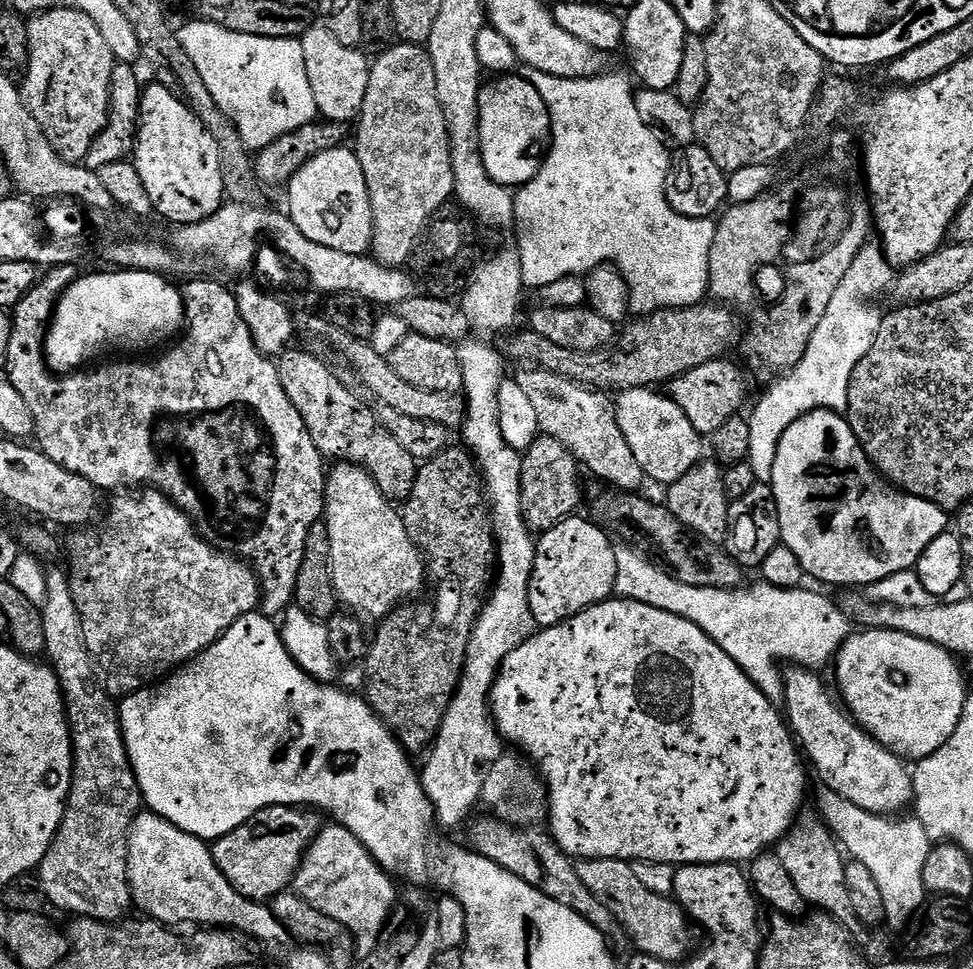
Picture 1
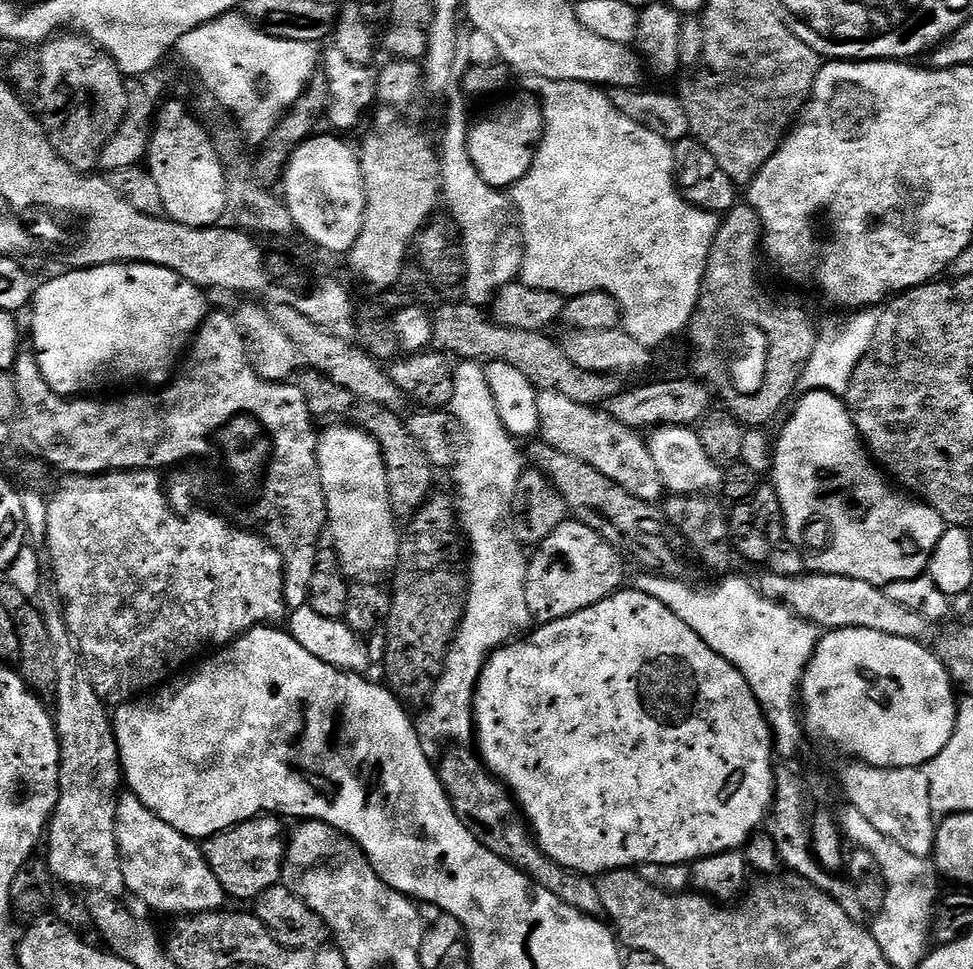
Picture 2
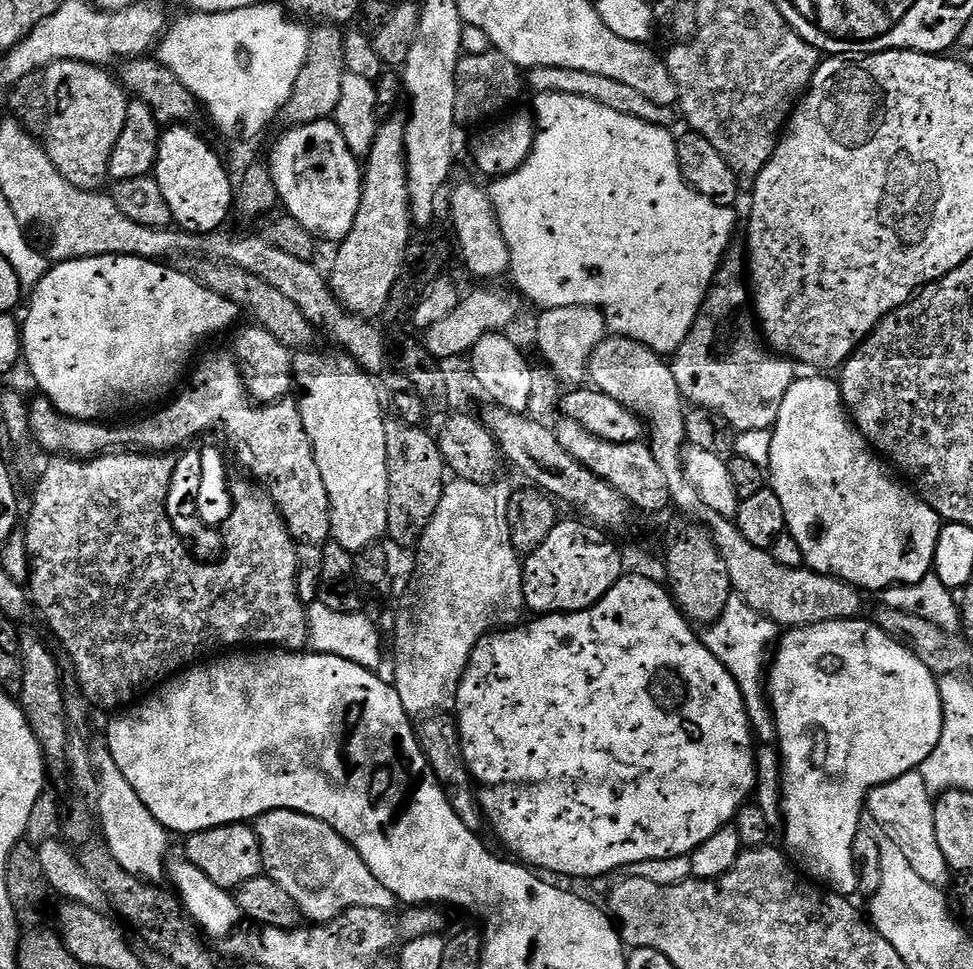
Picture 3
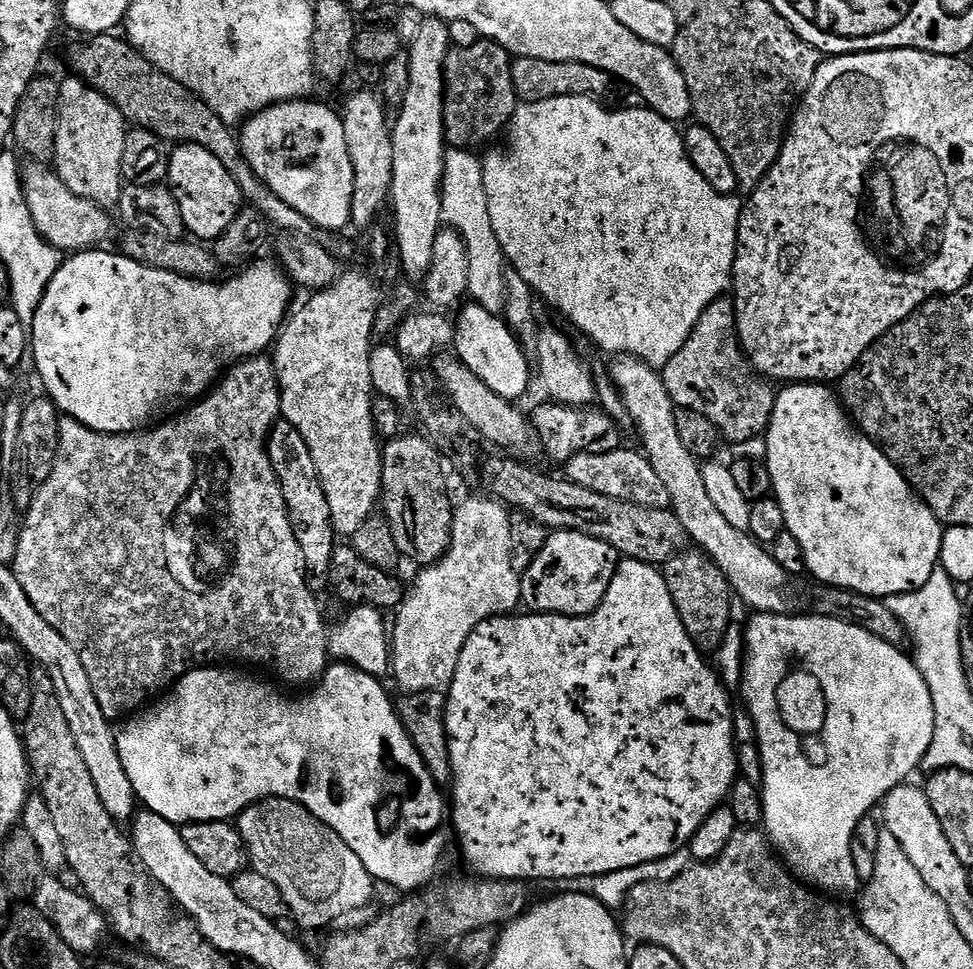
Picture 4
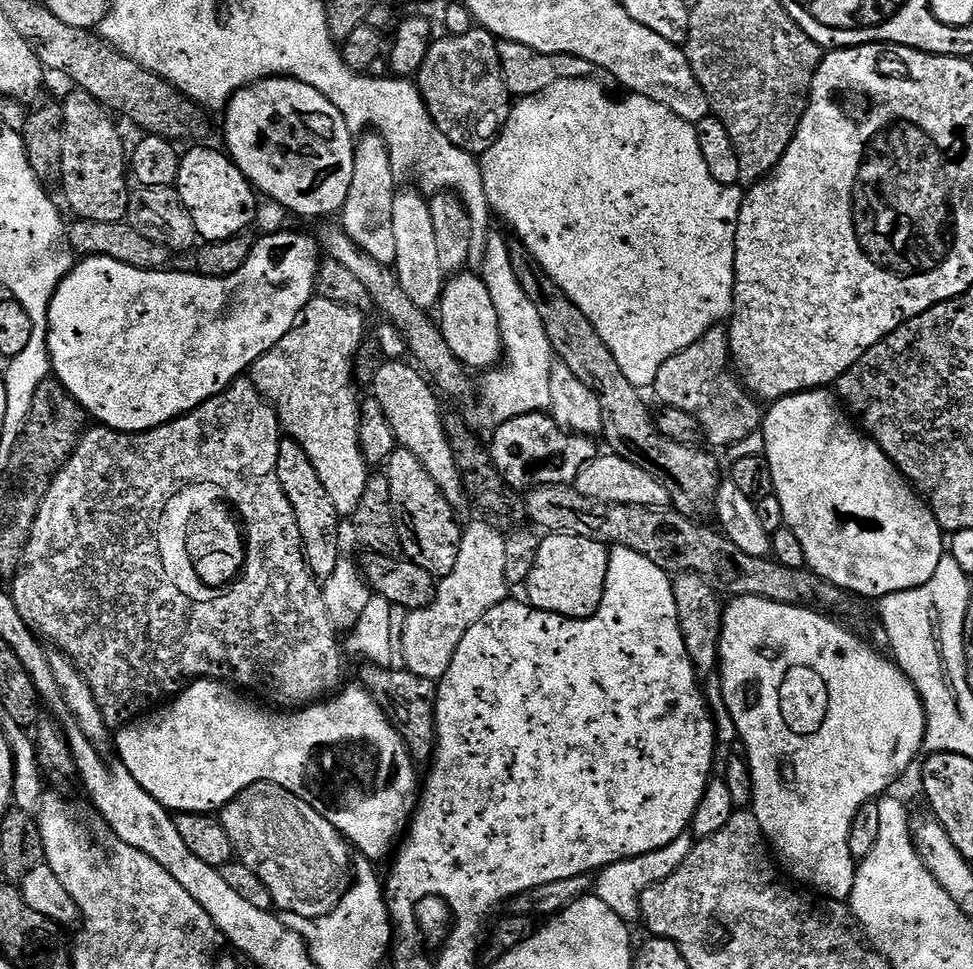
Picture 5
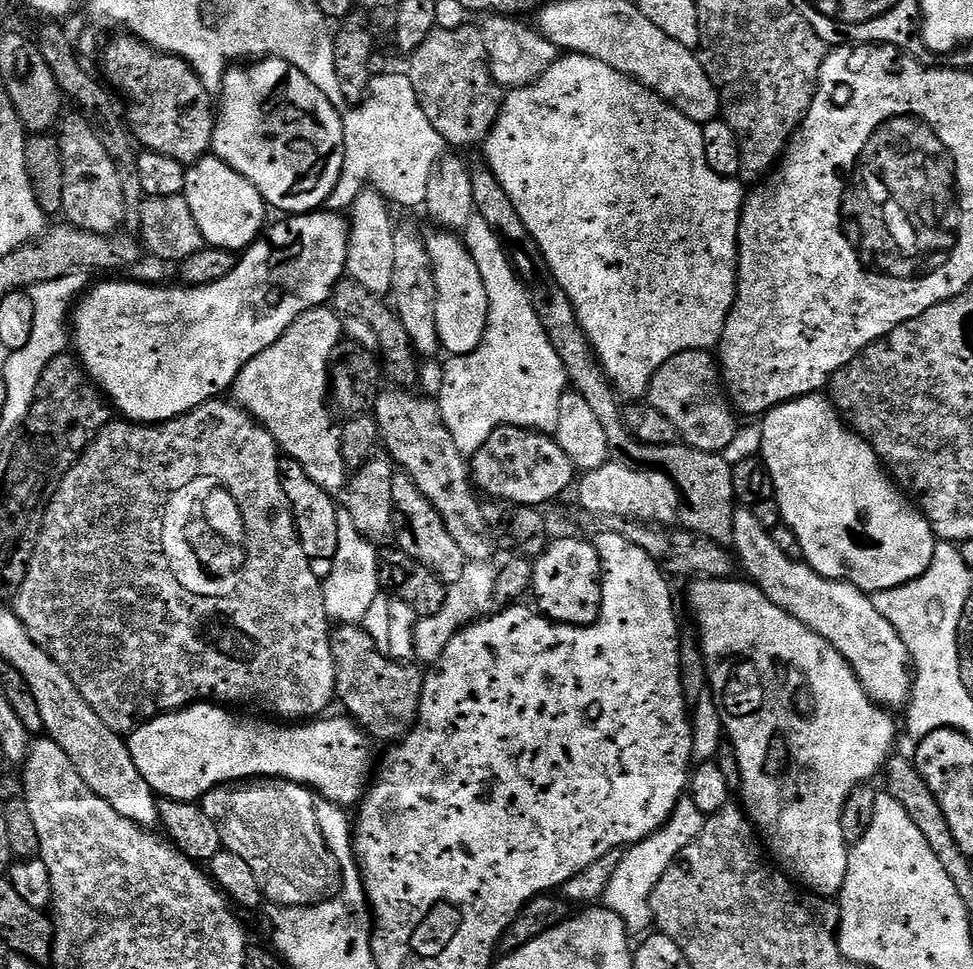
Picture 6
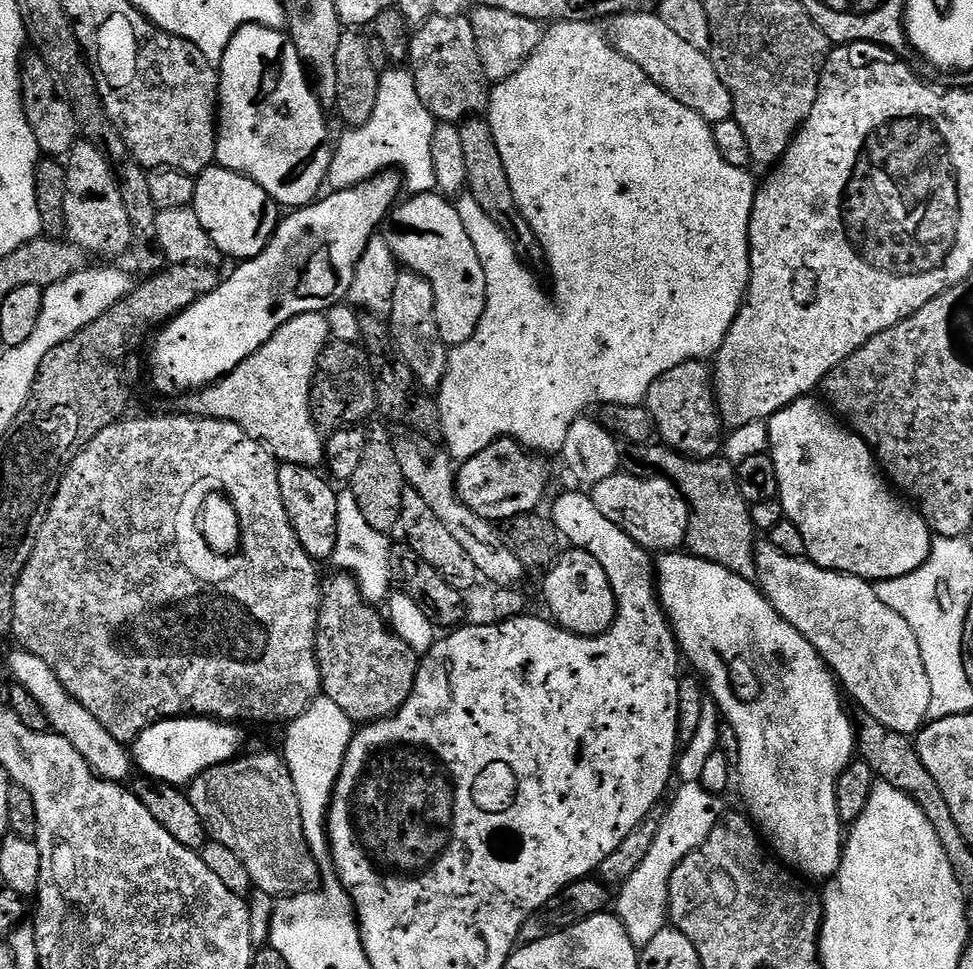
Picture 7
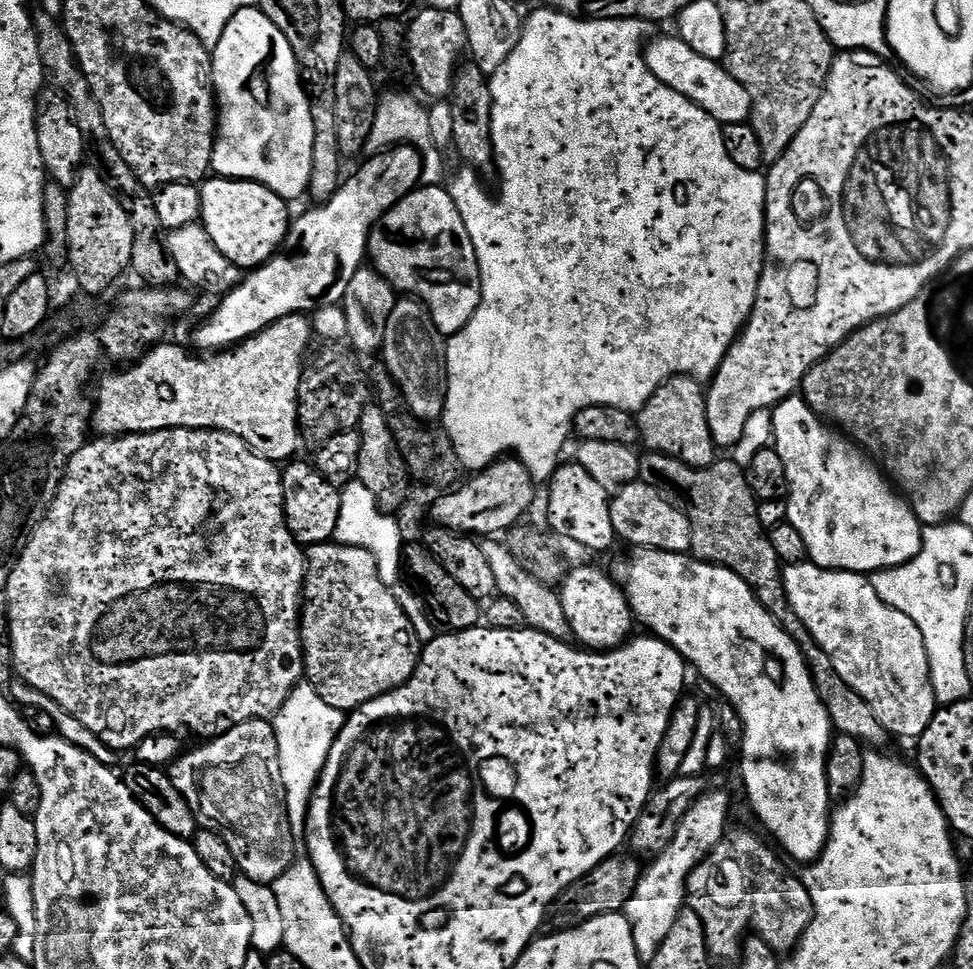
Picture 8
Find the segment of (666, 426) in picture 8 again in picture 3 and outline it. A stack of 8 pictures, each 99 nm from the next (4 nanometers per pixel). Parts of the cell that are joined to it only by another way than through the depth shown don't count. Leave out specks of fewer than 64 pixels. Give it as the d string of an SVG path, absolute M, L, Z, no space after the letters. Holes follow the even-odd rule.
M736 242L729 247L728 255L718 266L710 290L698 310L694 326L690 334L686 334L686 342L682 342L670 360L674 382L678 382L678 390L684 395L685 401L697 408L714 410L714 414L726 418L726 422L730 422L737 433L771 429L778 418L778 410L782 410L782 398L786 398L786 390L790 390L792 383L798 379L797 365L787 356L773 354L762 343L762 333L750 307L745 252L743 243Z

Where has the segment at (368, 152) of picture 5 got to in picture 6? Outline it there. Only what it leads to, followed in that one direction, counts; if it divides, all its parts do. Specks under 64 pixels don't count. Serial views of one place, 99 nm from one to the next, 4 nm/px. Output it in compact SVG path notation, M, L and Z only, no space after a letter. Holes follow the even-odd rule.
M365 188L358 194L350 209L354 223L348 237L348 266L347 275L353 280L362 282L366 290L375 296L387 297L392 291L394 282L394 234L396 228L392 224L390 205L382 193L374 188Z

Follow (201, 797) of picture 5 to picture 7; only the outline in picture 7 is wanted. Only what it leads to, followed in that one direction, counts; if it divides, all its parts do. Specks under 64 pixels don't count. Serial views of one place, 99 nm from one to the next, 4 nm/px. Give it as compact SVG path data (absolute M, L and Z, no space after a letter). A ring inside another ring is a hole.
M177 718L174 720L159 720L152 724L146 731L140 733L140 737L134 741L130 748L130 755L137 769L141 768L145 777L161 780L163 784L175 784L187 786L198 774L202 774L207 768L213 768L219 764L225 764L227 760L235 760L241 755L244 740L235 723L221 722L211 718Z

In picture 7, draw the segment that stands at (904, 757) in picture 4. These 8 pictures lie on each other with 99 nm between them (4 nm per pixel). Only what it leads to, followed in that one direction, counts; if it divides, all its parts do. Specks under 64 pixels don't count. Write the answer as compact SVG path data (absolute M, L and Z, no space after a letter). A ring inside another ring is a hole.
M680 550L661 555L658 560L658 595L664 614L668 617L669 624L672 625L679 651L686 657L687 663L689 660L701 672L699 675L706 681L707 691L712 699L715 700L715 704L719 708L719 715L734 728L738 736L738 746L741 747L741 756L738 763L738 784L740 780L740 788L744 791L744 800L748 803L749 810L747 809L747 811L750 813L755 827L762 833L763 839L767 841L770 848L770 843L772 843L773 849L771 848L771 851L789 869L795 870L797 873L800 871L804 876L813 876L814 879L821 880L821 882L827 881L836 875L842 855L842 832L840 836L842 823L835 806L835 790L838 786L839 776L853 762L854 753L858 748L854 720L848 717L848 712L844 709L843 702L840 701L842 688L836 677L833 676L831 668L824 663L824 659L814 650L814 646L810 646L810 642L806 642L806 638L802 638L802 634L798 634L798 630L794 630L794 626L786 623L772 609L772 603L764 597L764 593L760 591L753 581L742 578L714 562L703 560L701 556L685 554Z

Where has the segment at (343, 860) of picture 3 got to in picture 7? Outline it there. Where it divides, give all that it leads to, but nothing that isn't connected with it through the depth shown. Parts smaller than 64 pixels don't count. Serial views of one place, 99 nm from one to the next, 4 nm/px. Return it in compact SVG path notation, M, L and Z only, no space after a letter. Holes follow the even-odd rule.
M279 751L241 754L235 760L207 768L192 779L186 791L190 802L194 802L194 810L198 810L198 818L207 826L209 837L222 846L230 846L242 858L242 866L250 870L257 889L269 892L272 898L297 896L321 879L321 865L308 849L302 830L298 794Z

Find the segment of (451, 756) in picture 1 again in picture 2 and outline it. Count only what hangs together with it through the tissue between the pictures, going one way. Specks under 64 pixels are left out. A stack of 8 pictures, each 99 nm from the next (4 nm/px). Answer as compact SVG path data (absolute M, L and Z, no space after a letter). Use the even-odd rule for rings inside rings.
M460 360L455 365L453 376L454 394L450 411L456 418L459 431L466 443L458 456L458 463L451 469L450 475L456 483L455 499L458 501L458 524L462 529L470 559L466 564L468 574L468 591L464 598L464 617L456 627L456 636L451 646L444 653L444 666L440 676L432 686L420 717L415 717L416 733L420 739L422 750L430 758L441 755L440 744L453 740L456 744L471 745L474 740L474 698L476 687L480 681L482 670L489 656L497 648L515 641L521 634L529 631L528 624L533 623L530 606L526 606L526 574L528 573L529 557L525 545L516 537L512 528L512 503L518 486L518 478L526 467L522 448L502 426L502 418L498 418L498 406L494 406L494 394L490 394L490 382L486 382L485 365L474 360Z

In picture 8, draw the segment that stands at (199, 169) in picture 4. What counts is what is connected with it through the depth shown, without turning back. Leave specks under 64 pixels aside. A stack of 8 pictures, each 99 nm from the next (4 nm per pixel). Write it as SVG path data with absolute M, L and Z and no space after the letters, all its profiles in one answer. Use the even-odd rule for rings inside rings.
M208 178L199 189L202 198L199 223L203 224L206 234L210 234L210 242L214 242L230 262L242 270L255 270L280 251L290 227L289 201L253 180Z

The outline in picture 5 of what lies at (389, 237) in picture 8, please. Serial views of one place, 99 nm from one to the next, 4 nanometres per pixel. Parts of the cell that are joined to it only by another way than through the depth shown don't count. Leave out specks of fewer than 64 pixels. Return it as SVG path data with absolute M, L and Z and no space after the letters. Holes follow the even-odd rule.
M465 270L453 275L445 283L439 307L444 308L444 317L439 317L438 320L440 333L446 338L450 350L454 350L456 357L464 363L465 368L488 370L499 365L496 363L501 363L504 343L500 337L498 310L494 310L490 290L486 290L483 279L475 271Z

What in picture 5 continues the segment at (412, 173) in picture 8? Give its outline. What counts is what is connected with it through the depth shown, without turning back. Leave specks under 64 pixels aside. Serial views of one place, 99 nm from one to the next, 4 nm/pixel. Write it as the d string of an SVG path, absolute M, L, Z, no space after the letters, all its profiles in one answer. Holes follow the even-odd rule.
M276 232L273 236L257 239L252 246L250 258L246 258L246 266L229 276L202 276L195 271L172 272L173 270L138 270L134 266L126 266L126 262L114 262L109 256L90 256L81 259L66 274L66 278L58 286L48 311L48 356L52 359L51 375L69 394L84 407L85 413L92 416L97 425L113 428L115 432L149 432L152 428L162 426L171 420L185 416L202 402L222 394L236 380L241 379L251 369L262 354L269 352L288 331L296 324L302 310L314 298L316 290L316 271L320 268L322 249L315 237L304 232Z

